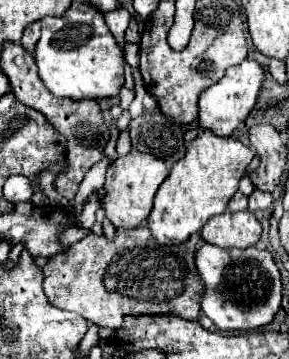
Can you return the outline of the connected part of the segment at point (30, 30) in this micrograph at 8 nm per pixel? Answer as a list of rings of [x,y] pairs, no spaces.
[[[32,23],[32,27],[26,27],[26,29],[24,29],[24,35],[22,35],[22,39],[20,39],[20,45],[22,45],[26,51],[34,53],[34,47],[36,47],[38,39],[40,39],[40,23]]]

